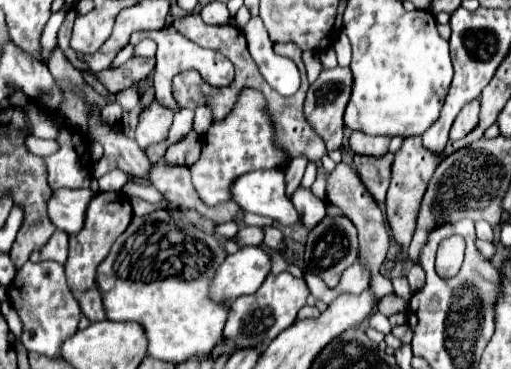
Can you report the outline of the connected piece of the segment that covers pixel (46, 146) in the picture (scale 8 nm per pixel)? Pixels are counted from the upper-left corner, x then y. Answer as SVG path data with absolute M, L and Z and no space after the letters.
M28 137L26 139L26 149L30 151L30 153L34 153L34 155L40 155L40 157L48 157L48 155L52 155L52 153L56 153L56 149L58 149L58 145L56 145L56 141L46 141L46 139L38 139L38 137Z

